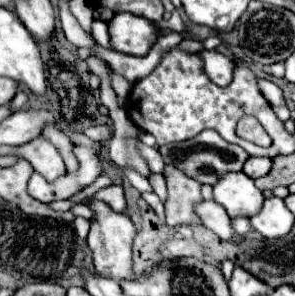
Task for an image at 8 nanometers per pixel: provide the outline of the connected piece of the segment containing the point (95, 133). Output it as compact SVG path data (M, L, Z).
M111 125L91 126L84 131L84 134L95 142L102 143L110 139L113 129Z

